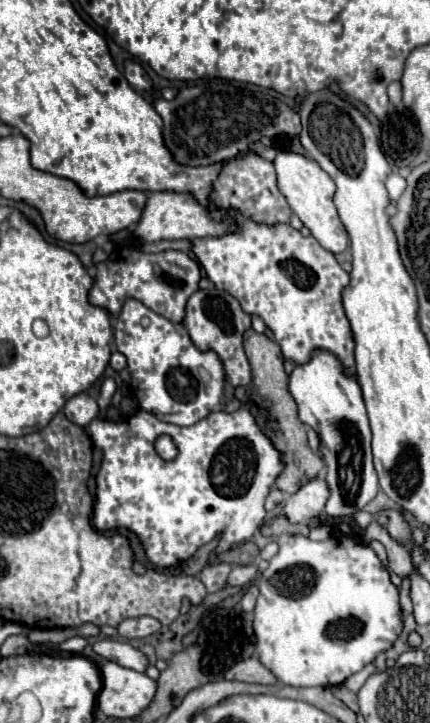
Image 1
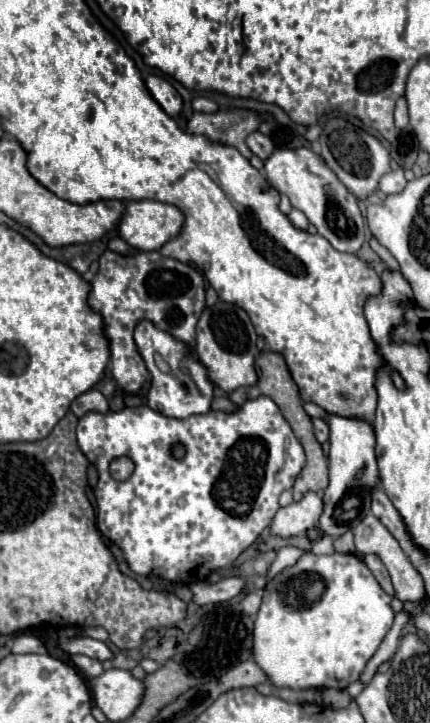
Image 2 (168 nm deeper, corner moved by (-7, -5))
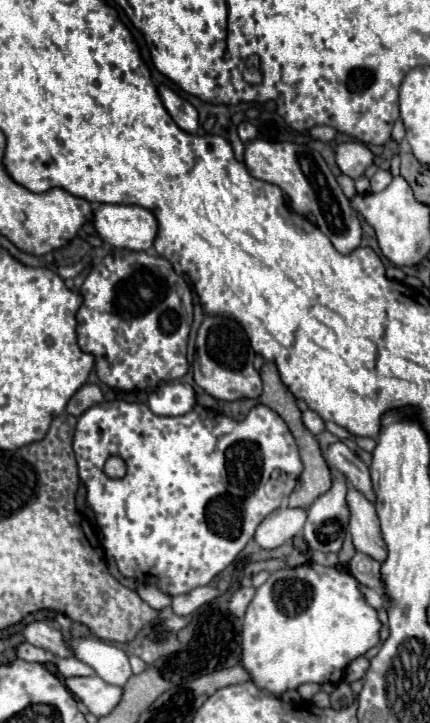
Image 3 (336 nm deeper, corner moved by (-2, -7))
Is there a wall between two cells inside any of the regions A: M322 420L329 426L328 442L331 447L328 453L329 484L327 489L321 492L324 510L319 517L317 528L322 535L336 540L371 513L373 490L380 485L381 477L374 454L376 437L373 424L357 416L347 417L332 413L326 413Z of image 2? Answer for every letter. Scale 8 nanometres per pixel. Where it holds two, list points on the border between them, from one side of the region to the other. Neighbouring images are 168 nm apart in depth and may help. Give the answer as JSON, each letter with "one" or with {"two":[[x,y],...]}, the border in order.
{"A":"one"}

